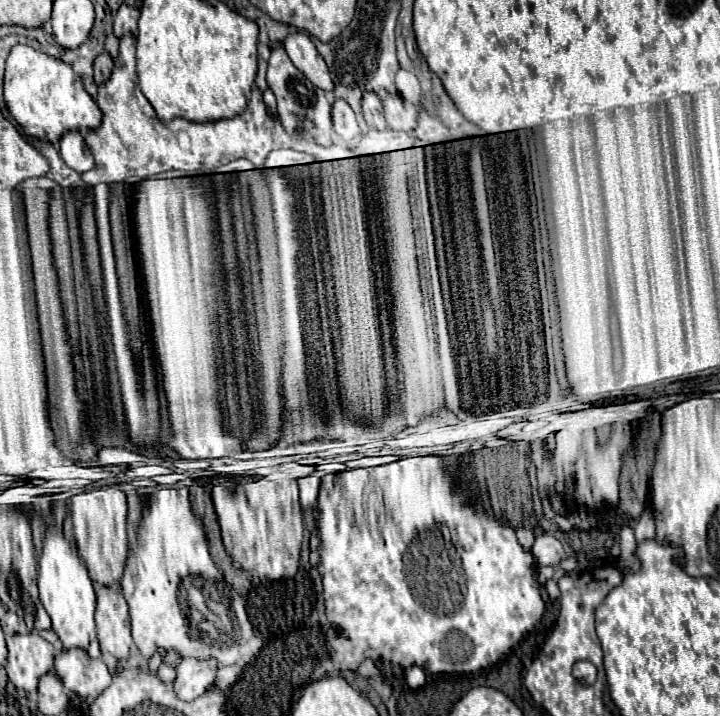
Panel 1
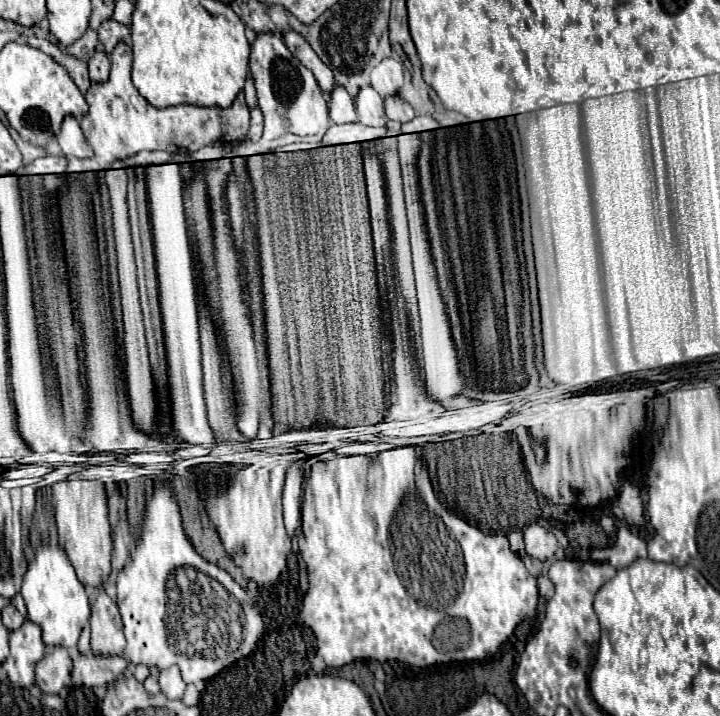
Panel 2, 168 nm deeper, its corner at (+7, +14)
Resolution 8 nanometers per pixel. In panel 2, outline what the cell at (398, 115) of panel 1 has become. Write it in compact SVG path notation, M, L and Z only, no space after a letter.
M387 96L385 98L385 112L387 112L389 120L397 120L401 124L409 122L415 116L411 104L405 102L405 100L401 100L399 96Z

